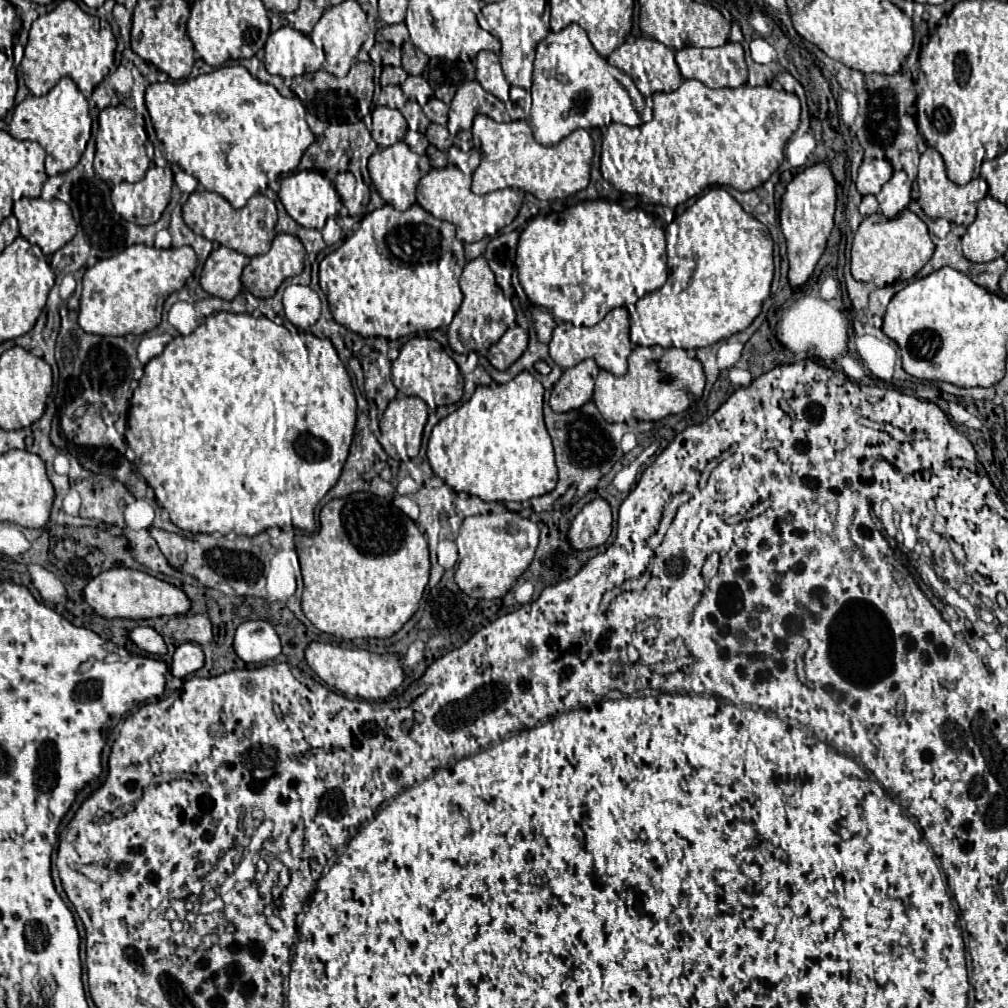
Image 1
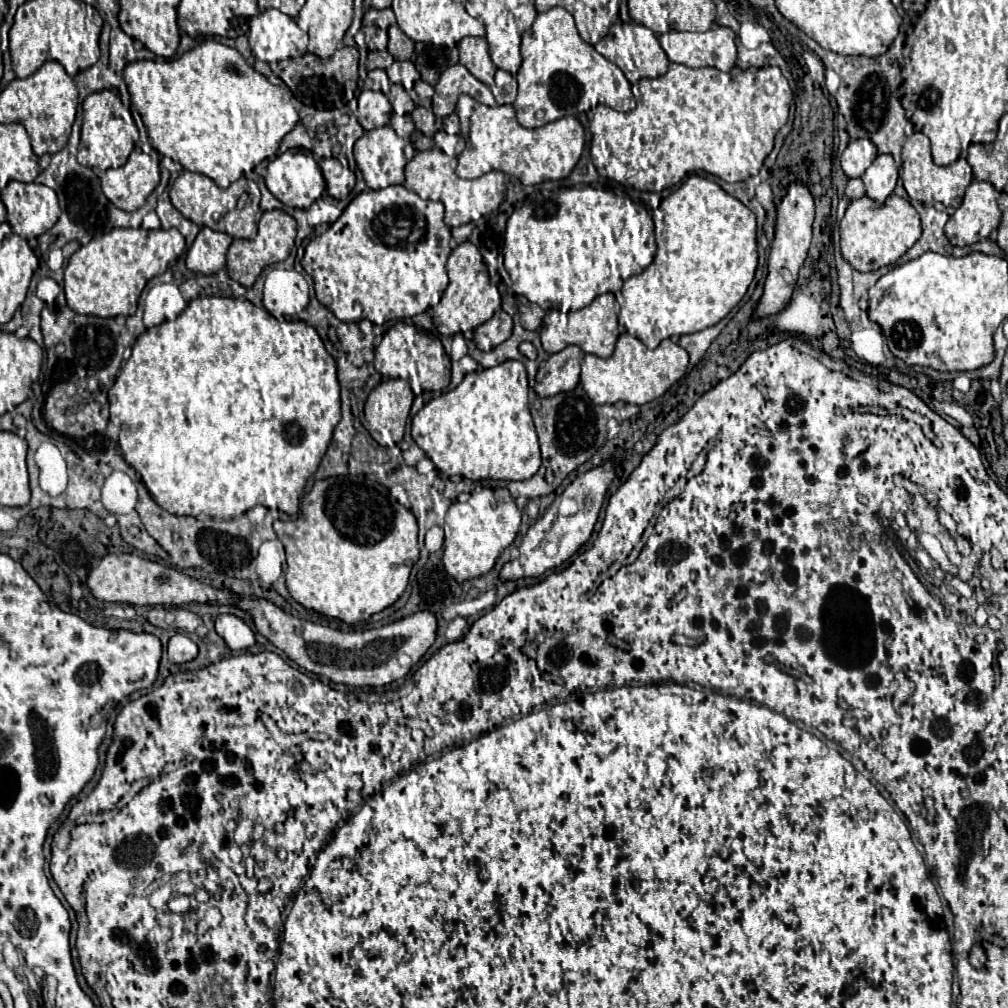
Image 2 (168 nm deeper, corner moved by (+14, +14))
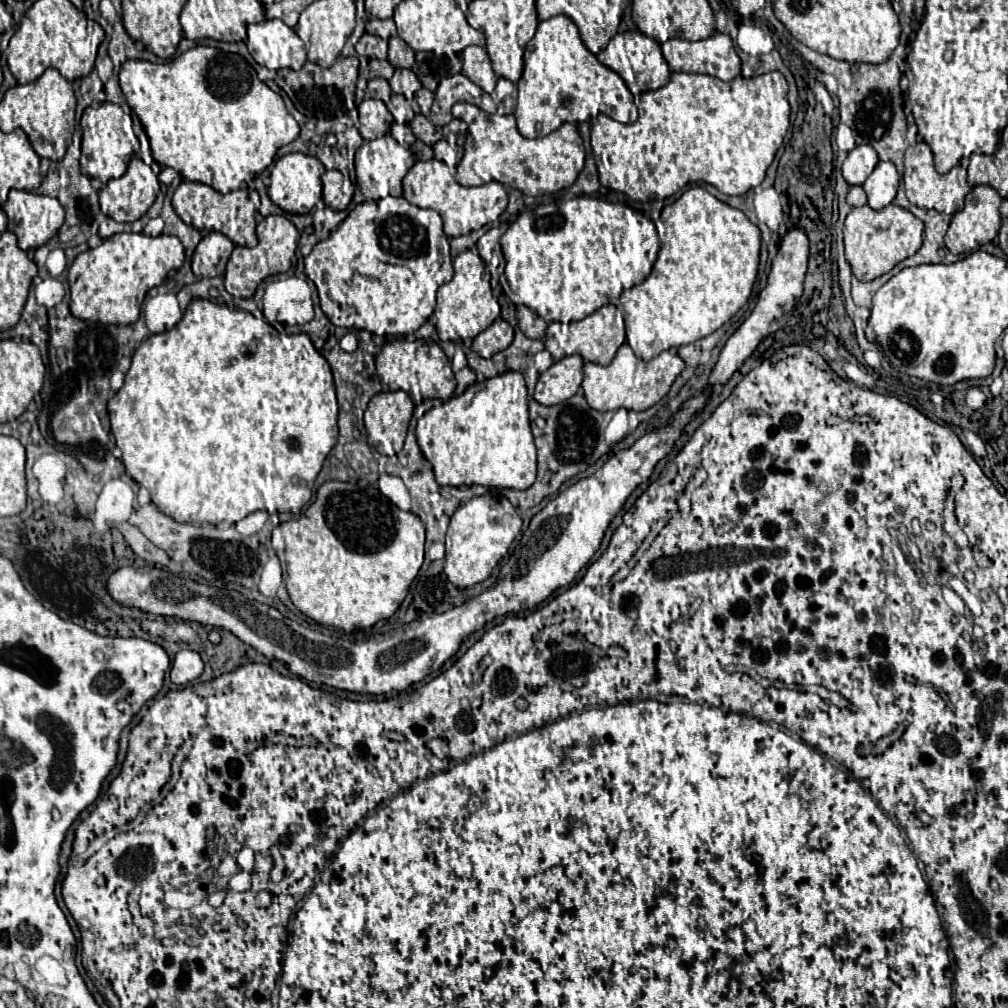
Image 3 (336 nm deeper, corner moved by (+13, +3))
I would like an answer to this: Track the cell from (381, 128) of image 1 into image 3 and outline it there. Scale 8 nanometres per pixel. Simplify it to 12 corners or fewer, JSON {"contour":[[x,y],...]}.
{"contour":[[363,100],[359,132],[365,142],[389,132],[393,116],[381,100]]}

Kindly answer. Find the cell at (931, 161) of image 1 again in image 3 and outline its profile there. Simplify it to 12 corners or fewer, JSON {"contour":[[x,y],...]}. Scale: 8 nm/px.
{"contour":[[925,142],[909,146],[903,172],[911,204],[955,214],[971,186],[957,164],[933,166]]}

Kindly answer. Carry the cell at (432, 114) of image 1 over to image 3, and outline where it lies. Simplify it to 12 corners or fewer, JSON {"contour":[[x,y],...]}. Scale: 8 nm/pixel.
{"contour":[[427,88],[415,94],[421,114],[429,116],[434,93]]}

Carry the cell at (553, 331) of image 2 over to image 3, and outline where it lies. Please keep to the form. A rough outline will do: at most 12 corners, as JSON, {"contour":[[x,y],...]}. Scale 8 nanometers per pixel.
{"contour":[[607,304],[591,316],[550,323],[555,362],[581,354],[607,366],[626,340],[623,314]]}

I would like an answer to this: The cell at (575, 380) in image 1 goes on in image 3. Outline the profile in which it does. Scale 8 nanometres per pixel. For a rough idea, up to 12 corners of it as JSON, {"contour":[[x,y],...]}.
{"contour":[[573,354],[539,376],[543,406],[569,400],[581,386],[583,358]]}

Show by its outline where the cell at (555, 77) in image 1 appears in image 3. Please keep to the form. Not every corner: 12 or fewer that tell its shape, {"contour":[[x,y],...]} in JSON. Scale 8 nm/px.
{"contour":[[571,18],[525,46],[515,118],[525,138],[599,114],[635,122],[623,78]]}

